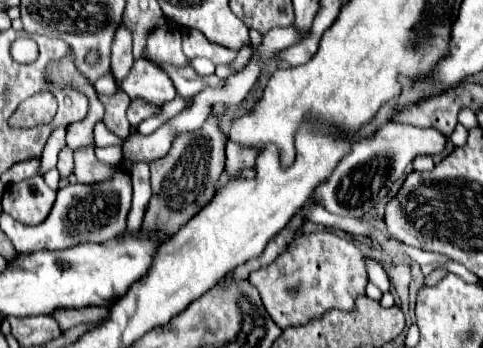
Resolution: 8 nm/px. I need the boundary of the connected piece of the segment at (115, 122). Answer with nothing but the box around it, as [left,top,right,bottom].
[98,91,130,139]

